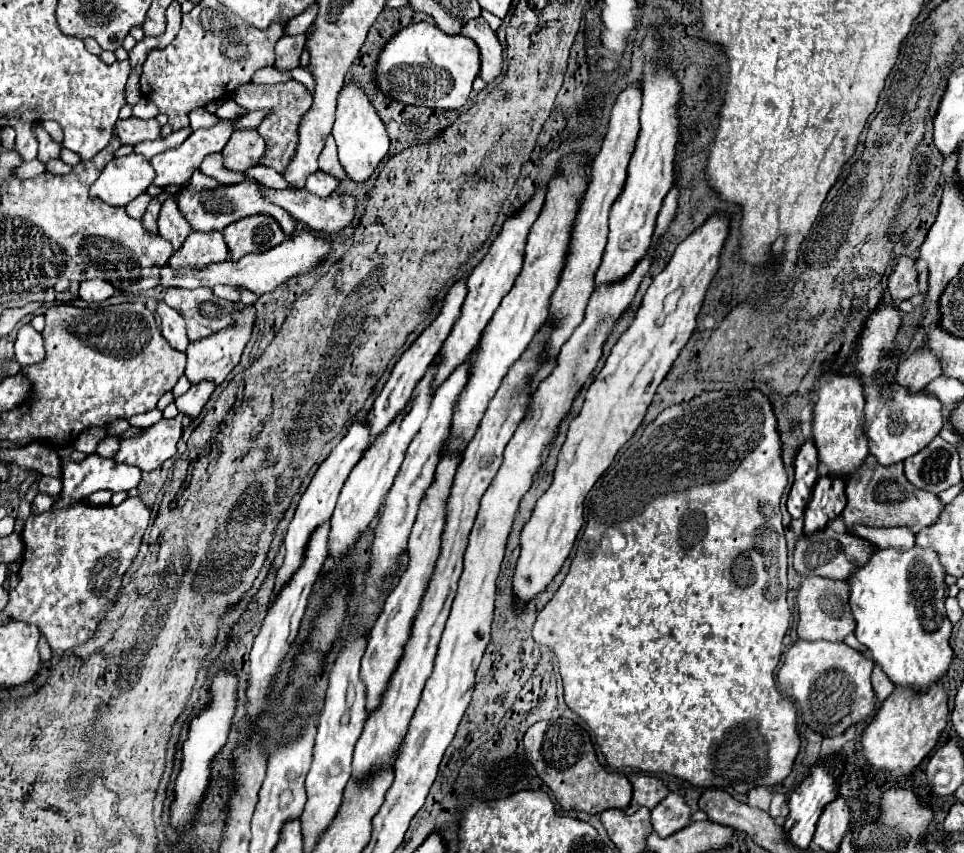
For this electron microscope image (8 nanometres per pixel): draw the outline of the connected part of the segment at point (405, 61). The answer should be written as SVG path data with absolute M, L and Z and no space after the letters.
M420 22L412 24L408 28L402 28L380 52L378 58L378 70L376 70L376 82L380 90L386 94L416 94L416 106L426 106L426 108L444 108L458 110L466 104L470 92L472 92L472 82L480 72L480 50L472 38L466 36L448 36L442 34L434 24Z

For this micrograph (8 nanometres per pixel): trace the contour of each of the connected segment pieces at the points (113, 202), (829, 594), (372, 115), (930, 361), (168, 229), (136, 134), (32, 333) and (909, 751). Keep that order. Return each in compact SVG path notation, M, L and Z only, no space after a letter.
M142 154L114 158L92 184L90 194L110 206L126 206L130 200L146 192L152 178L154 170Z
M804 578L798 590L798 626L796 632L802 640L830 640L842 642L850 632L854 632L854 618L848 604L848 584L842 580Z
M350 78L338 94L338 108L332 136L338 146L338 160L346 170L348 178L354 182L366 182L390 150L390 138L384 128L384 122L380 120L376 108L372 106L372 102L368 100L368 96L354 78Z
M922 342L900 366L896 382L912 392L926 388L934 378L940 376L942 362L936 362L936 356L928 350L928 344Z
M168 198L158 214L158 234L168 242L172 242L174 250L178 250L190 232L192 228L188 226L188 220L180 214L176 202Z
M130 116L128 120L118 120L114 126L114 132L122 144L130 144L130 146L144 142L144 140L162 138L158 120L140 120L134 116Z
M22 326L16 338L16 360L20 368L32 366L46 358L44 340L32 326Z
M940 682L924 694L912 694L912 690L896 686L878 708L872 722L864 728L862 748L866 760L876 768L888 770L892 776L910 774L936 746L942 730L948 724L948 714L948 692Z

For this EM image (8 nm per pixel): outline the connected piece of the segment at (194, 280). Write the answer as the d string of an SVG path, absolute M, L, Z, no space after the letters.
M300 232L296 238L288 238L280 246L274 246L272 250L268 250L264 254L248 254L238 262L226 260L226 262L214 264L214 266L208 266L208 268L202 268L202 270L184 268L180 272L170 268L170 266L164 266L160 282L166 288L174 286L174 288L188 288L188 290L190 288L200 288L200 286L214 288L216 284L232 284L232 286L248 288L256 296L262 296L262 294L268 294L272 290L276 290L280 284L284 284L292 276L304 274L304 272L310 272L310 270L318 268L326 260L328 254L330 254L330 240L326 240L322 236L314 236L310 232Z

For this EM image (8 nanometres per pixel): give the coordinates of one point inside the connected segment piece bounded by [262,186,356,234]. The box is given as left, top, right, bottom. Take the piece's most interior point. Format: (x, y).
(332, 214)

